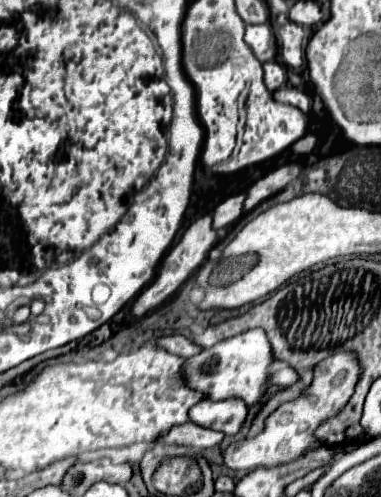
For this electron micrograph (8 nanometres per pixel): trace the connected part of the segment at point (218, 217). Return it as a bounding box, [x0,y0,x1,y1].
[212,193,244,231]

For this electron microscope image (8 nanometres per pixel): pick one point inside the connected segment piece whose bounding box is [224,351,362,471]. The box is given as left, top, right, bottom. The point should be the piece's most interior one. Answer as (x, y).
(289, 431)

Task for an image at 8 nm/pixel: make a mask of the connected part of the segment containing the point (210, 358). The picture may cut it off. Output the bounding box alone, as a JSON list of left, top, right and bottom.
[182,329,274,407]

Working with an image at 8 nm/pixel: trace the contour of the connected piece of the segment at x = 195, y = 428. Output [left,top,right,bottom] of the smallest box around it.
[160,423,224,449]

